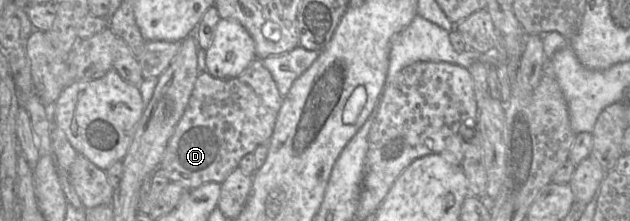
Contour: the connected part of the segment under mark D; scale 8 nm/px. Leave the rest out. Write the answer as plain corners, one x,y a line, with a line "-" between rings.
260,58
237,77
219,79
206,70
198,74
185,111
168,140
160,167
170,181
195,189
207,182
221,184
242,157
272,136
283,97

